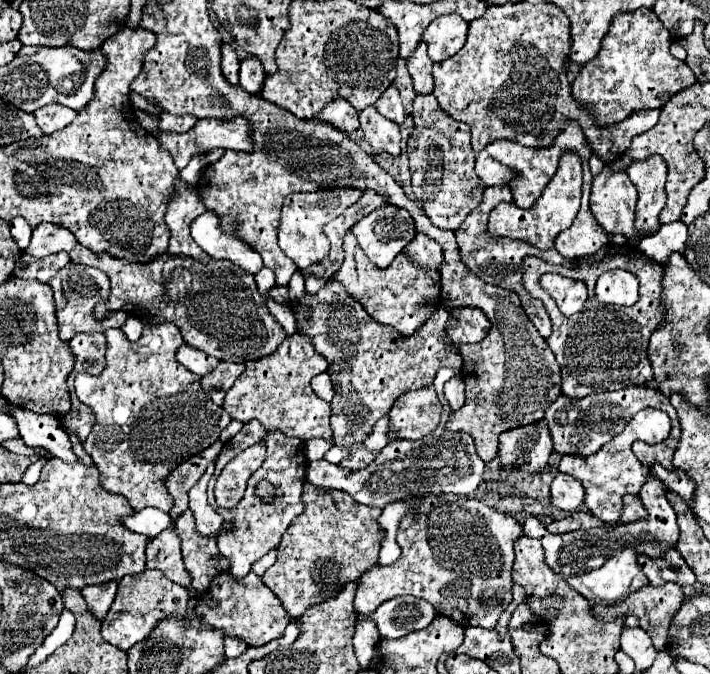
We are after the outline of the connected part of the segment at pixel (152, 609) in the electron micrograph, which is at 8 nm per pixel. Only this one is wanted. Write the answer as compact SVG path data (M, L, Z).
M145 569L137 575L125 575L119 581L119 589L117 589L117 597L115 597L113 607L107 613L105 621L101 623L101 635L111 645L127 651L129 647L139 643L143 637L147 637L149 631L161 619L165 619L169 615L183 619L185 609L187 609L187 601L189 601L189 591L185 587L169 581L161 571Z

